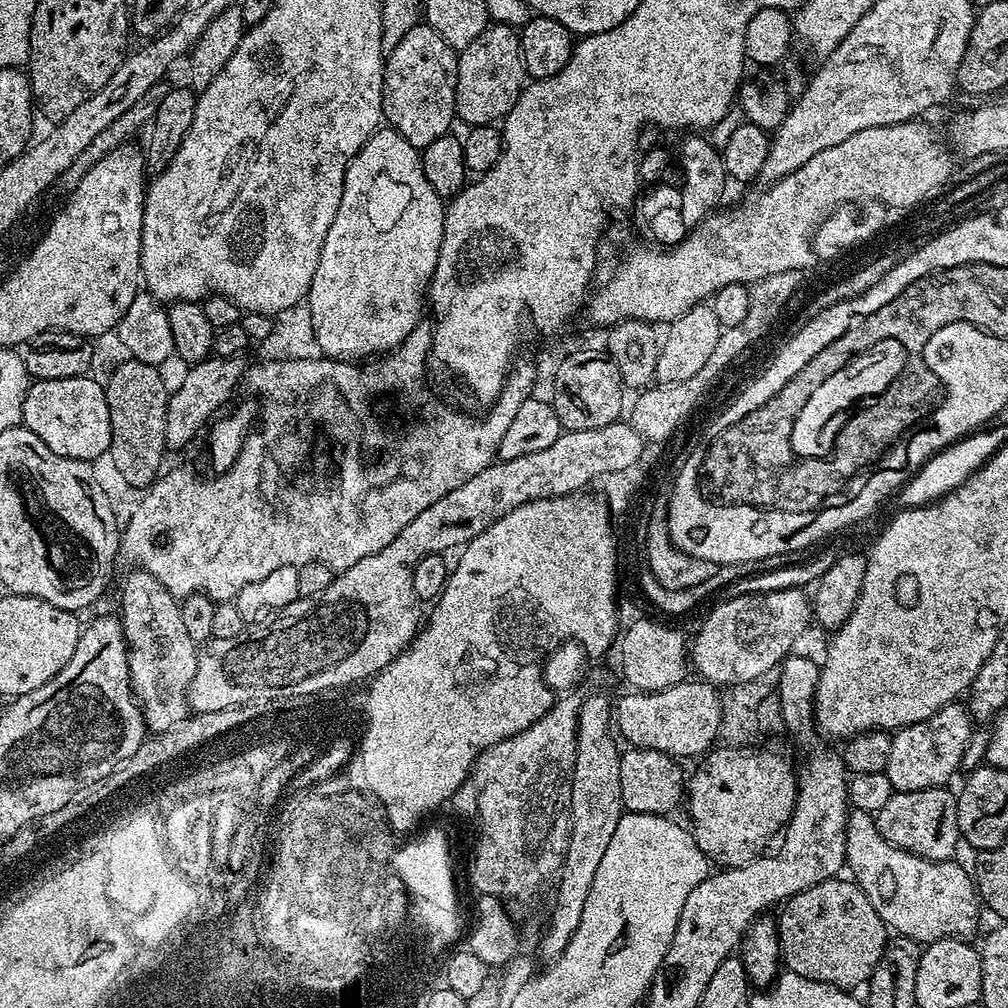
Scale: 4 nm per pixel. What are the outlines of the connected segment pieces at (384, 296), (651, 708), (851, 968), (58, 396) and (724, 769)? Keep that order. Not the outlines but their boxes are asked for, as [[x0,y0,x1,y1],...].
[[306,126,446,362],[614,679,724,757],[778,878,890,990],[22,374,111,462],[686,752,798,869]]

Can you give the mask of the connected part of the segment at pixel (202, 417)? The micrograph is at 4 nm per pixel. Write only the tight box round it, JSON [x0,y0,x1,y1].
[165,358,246,449]

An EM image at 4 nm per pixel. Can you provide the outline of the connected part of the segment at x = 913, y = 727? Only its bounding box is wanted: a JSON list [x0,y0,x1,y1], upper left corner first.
[887,703,970,792]

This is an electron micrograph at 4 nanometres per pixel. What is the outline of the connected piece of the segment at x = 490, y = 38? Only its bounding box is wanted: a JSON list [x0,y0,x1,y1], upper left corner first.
[456,22,526,126]

